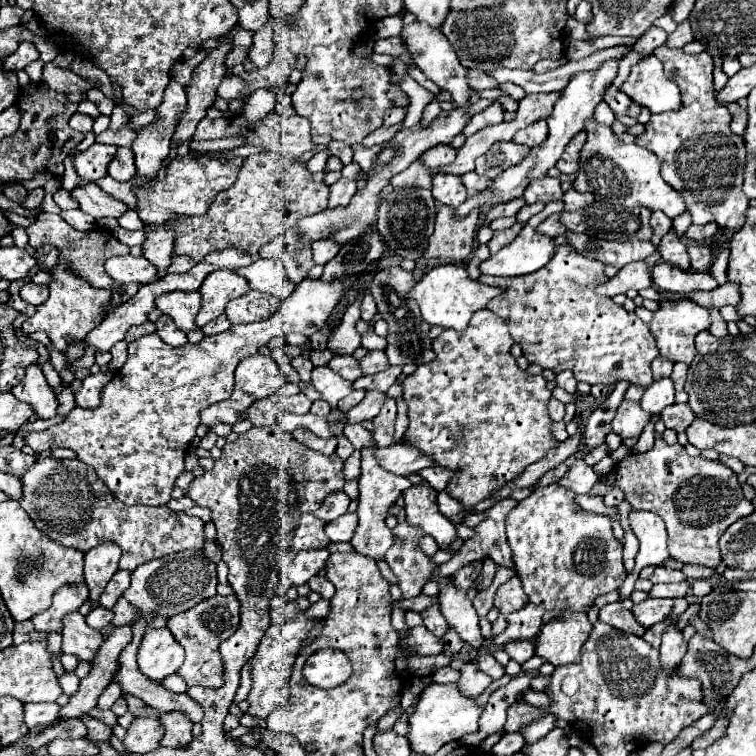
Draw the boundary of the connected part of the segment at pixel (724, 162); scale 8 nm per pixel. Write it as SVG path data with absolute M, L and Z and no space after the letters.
M658 47L654 55L664 63L664 75L672 79L682 95L682 107L678 111L658 113L644 125L644 133L636 137L640 147L654 151L662 161L662 177L686 201L692 221L704 225L716 221L720 229L738 231L746 217L748 197L742 191L744 177L744 141L730 131L732 115L716 101L712 81L712 57L710 55L686 55L682 49Z

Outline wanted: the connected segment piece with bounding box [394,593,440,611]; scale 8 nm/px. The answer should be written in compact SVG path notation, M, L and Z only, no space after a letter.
M420 593L418 597L414 597L414 599L404 599L404 601L398 601L398 603L394 603L394 605L400 605L400 607L404 607L404 609L414 609L414 611L424 611L424 609L428 609L430 605L434 605L434 603L440 603L440 597L436 595L436 597L426 597L424 593Z

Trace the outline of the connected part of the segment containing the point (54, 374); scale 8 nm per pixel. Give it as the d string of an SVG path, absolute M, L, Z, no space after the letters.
M44 361L42 363L42 371L44 371L44 375L46 375L46 381L48 381L48 385L52 387L52 389L56 389L56 395L64 389L60 383L62 383L62 379L60 379L60 375L58 375L58 371L52 367L52 363L50 361Z

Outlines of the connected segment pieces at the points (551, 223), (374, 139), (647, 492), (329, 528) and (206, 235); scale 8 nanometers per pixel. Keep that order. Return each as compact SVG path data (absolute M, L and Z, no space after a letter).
M554 215L554 217L546 219L542 225L538 225L538 231L542 231L548 237L558 237L566 231L566 227L560 223L560 215Z
M394 125L394 127L380 127L378 131L372 131L368 133L368 137L364 137L362 145L364 147L372 147L376 143L386 143L390 137L394 137L394 133L400 129L400 125Z
M656 439L654 447L648 453L632 453L616 467L616 485L624 491L626 501L632 509L644 509L658 513L668 529L668 553L680 563L694 563L704 567L718 567L720 551L718 539L722 533L738 519L750 515L754 505L744 497L742 487L736 479L736 473L720 461L710 461L702 457L690 457L682 445L668 445L664 439Z
M344 513L336 521L332 521L332 525L326 525L326 535L334 543L338 543L338 541L350 541L352 533L356 529L356 521L358 521L356 513Z
M270 113L260 123L236 119L208 119L204 117L194 133L194 139L220 139L228 135L244 135L250 145L262 147L264 153L252 155L244 161L240 175L228 191L220 193L204 217L178 217L172 227L176 233L174 253L188 255L196 263L212 251L228 247L242 249L248 255L258 255L260 247L294 227L300 219L320 213L328 207L328 187L310 181L310 171L296 159L310 149L316 149L310 139L310 123L294 115L290 119Z

